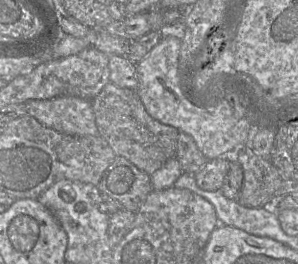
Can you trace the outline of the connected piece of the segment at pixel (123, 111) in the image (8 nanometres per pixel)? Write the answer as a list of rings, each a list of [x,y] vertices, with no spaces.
[[[108,82],[91,103],[98,133],[107,141],[116,156],[125,157],[148,175],[175,157],[179,130],[152,118],[140,100],[137,90],[121,88]]]

